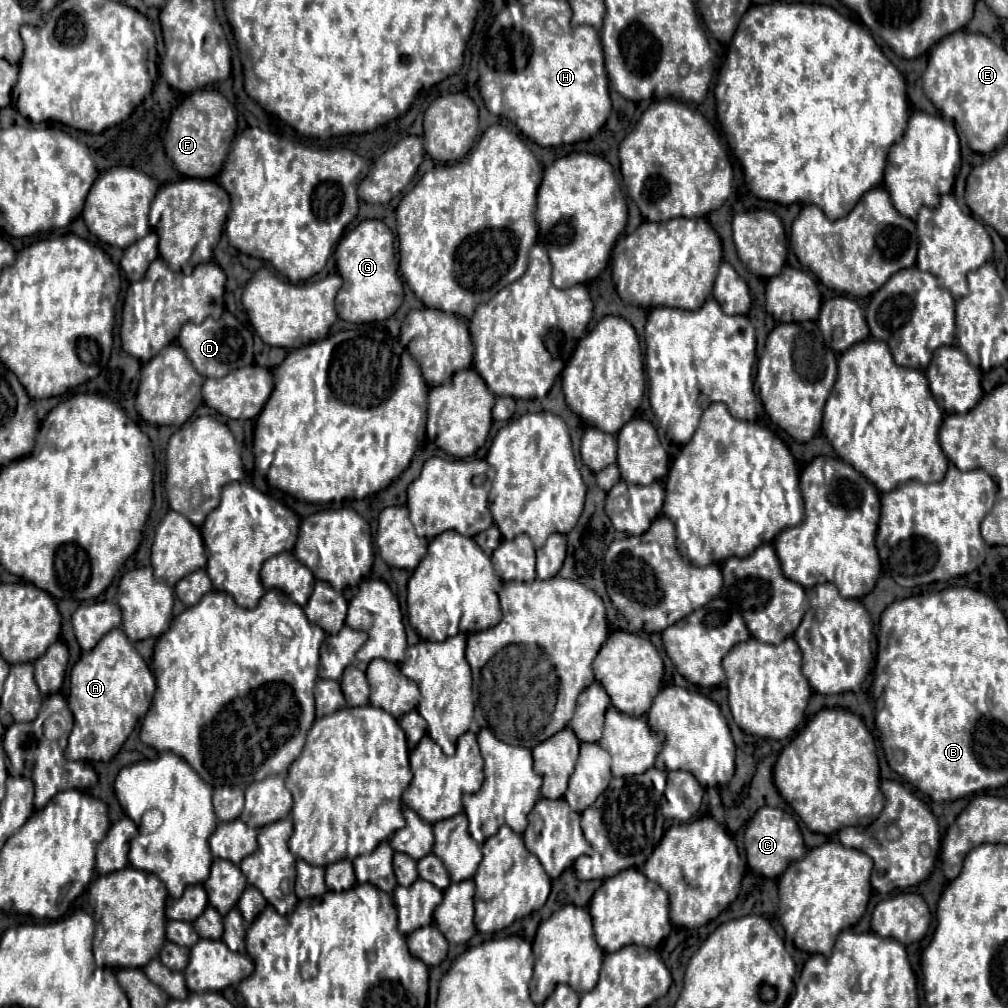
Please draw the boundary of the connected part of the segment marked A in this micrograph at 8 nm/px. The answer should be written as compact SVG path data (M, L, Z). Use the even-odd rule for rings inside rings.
M115 628L105 634L93 650L81 656L73 666L69 680L69 710L73 712L75 724L69 734L65 756L69 760L109 762L133 732L137 720L147 712L155 692L155 678L145 660L127 640L125 632Z

